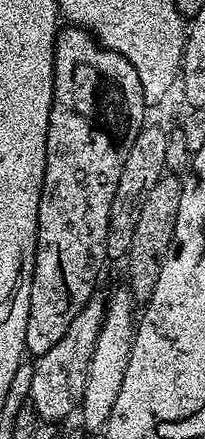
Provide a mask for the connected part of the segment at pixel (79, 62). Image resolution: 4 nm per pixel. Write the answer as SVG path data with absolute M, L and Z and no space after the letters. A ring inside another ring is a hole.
M68 24L59 31L56 87L48 125L48 163L40 193L36 267L30 288L30 316L24 341L29 355L39 356L50 352L50 348L54 348L54 344L66 336L66 328L74 324L74 318L97 293L96 277L108 258L107 230L111 205L114 204L126 158L134 147L135 138L146 125L144 109L144 84L130 60L101 45L83 26Z

